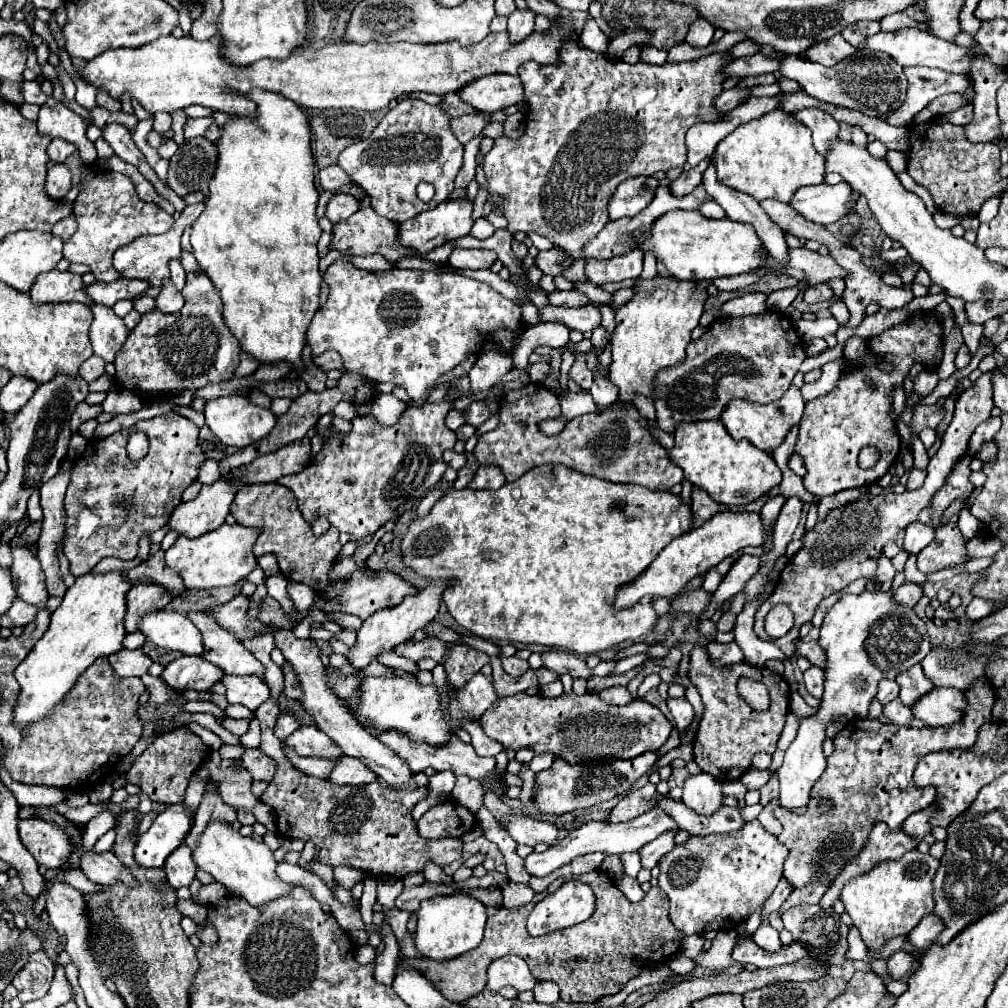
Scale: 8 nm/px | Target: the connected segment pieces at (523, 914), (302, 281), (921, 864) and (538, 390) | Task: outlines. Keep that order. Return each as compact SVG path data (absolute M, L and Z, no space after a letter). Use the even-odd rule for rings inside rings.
M587 872L575 876L575 880L587 884L597 898L595 914L577 926L567 930L555 930L551 934L533 938L525 930L525 922L533 906L545 896L535 894L533 900L517 910L499 908L493 916L487 918L485 938L479 948L457 956L455 960L427 960L427 958L405 958L401 960L403 968L411 968L427 976L439 992L455 1002L463 1004L465 1000L477 996L487 982L487 968L493 960L503 958L507 954L519 954L535 980L551 980L561 988L561 998L569 998L569 1002L595 1002L601 996L617 994L625 988L625 984L639 976L647 962L669 962L681 948L685 938L671 920L669 920L669 900L663 890L653 886L641 902L629 902L623 892L613 884L613 878L607 872ZM603 878L603 880L601 880ZM567 988L567 990L565 990Z
M249 90L247 92L249 100L255 100L257 104L257 118L233 118L225 126L221 126L221 136L217 138L217 168L213 174L213 180L209 182L209 196L205 200L205 210L201 216L193 222L191 228L191 246L197 262L205 268L207 276L211 282L219 288L219 294L223 298L225 306L225 324L233 332L233 336L239 340L241 350L249 352L255 356L261 364L273 364L273 362L289 362L293 364L293 374L295 368L299 368L301 352L305 346L305 332L319 308L319 284L321 284L321 274L319 274L319 256L317 256L317 240L321 234L321 228L317 224L315 216L315 206L319 200L319 192L315 188L315 160L311 154L311 128L305 112L291 102L289 98L283 98L281 94L267 92L267 90Z
M911 850L903 854L897 860L883 860L877 866L873 866L869 872L851 878L843 890L841 890L841 902L845 904L845 912L851 916L853 926L861 932L863 942L867 948L881 948L889 938L905 936L915 928L915 924L921 922L927 914L933 912L935 900L933 900L933 876L939 868L939 860L935 860L931 854L921 854L919 850Z
M529 382L521 390L509 390L499 400L499 426L483 436L475 446L475 458L481 466L499 466L505 474L507 482L521 478L527 470L541 466L541 464L563 464L575 472L591 474L595 478L619 484L639 484L649 490L671 490L671 486L683 480L683 470L669 460L667 450L651 436L651 424L643 418L631 402L617 402L607 408L601 408L597 414L581 414L567 422L565 430L557 436L545 436L539 432L539 422L547 418L557 418L561 414L559 396L545 388L541 382Z

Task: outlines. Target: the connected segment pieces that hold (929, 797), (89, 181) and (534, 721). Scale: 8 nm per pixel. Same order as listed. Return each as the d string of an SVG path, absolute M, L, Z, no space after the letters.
M987 678L975 680L969 690L965 690L967 708L959 722L939 728L907 728L907 726L887 726L877 720L855 718L833 738L835 752L827 758L827 768L823 776L815 782L811 792L819 792L819 798L831 802L829 812L819 810L819 798L811 798L805 814L789 814L779 808L773 816L783 824L783 832L777 836L781 844L789 848L785 860L783 876L791 886L803 888L815 878L833 882L843 864L859 852L875 822L883 820L893 830L901 828L901 822L935 800L935 788L917 788L913 784L913 770L917 762L935 750L971 748L977 740L977 732L985 722L991 722L993 710L993 686Z
M93 166L81 168L81 182L79 182L79 194L73 204L73 214L77 218L77 232L65 242L63 256L69 262L75 264L87 264L91 266L93 274L101 282L115 282L121 278L121 274L113 266L113 254L115 250L131 244L135 238L143 234L163 234L171 230L175 218L167 214L157 204L143 202L129 176L109 170L99 170Z
M525 692L507 696L483 716L481 728L489 738L503 744L505 750L533 748L535 754L549 752L569 764L617 758L629 760L647 750L659 750L673 730L661 710L645 700L633 700L627 706L611 706L593 692L583 696L565 692L559 698L529 696Z

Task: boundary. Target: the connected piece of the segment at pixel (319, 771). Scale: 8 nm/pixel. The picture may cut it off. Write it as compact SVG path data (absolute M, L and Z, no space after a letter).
M283 744L283 754L285 754L285 758L287 758L295 768L299 768L299 770L305 772L305 774L317 776L317 778L327 778L327 772L331 770L331 766L335 766L335 762L325 760L325 758L317 758L317 756L305 758L305 756L299 756L297 752L289 750L285 744Z

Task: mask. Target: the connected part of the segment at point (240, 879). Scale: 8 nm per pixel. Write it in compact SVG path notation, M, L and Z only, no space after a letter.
M211 820L207 824L207 828L197 840L197 846L193 848L193 862L199 870L209 872L219 884L223 884L233 894L243 896L253 906L261 906L263 902L285 896L293 888L291 884L285 884L277 878L277 862L273 858L273 852L265 844L255 842L253 838L241 836L237 830L233 830L229 822Z

